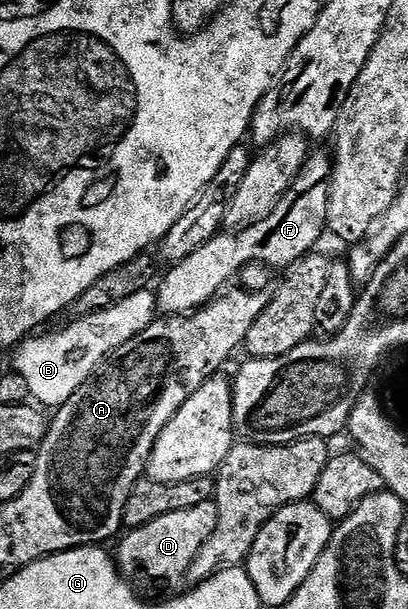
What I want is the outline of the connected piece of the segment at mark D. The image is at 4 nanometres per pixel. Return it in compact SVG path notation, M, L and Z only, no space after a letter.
M213 501L194 509L165 513L157 517L157 521L149 521L149 525L132 527L118 540L119 552L116 550L113 555L119 574L139 593L163 591L179 582L182 584L193 557L197 557L201 545L213 537L213 529L217 529L217 505Z

